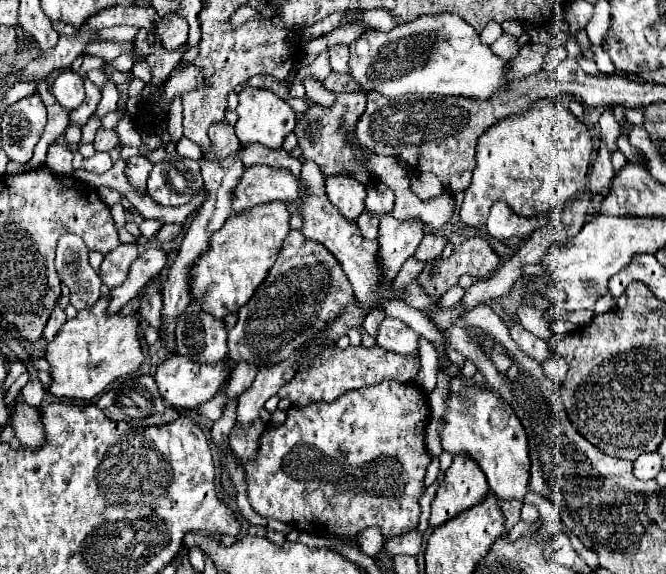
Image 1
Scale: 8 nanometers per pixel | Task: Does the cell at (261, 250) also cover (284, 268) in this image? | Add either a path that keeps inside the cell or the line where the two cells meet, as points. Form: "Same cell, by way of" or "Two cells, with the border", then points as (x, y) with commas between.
Two cells, with the border (237, 313), (252, 298), (258, 286), (266, 279), (268, 272), (276, 263), (291, 229)

